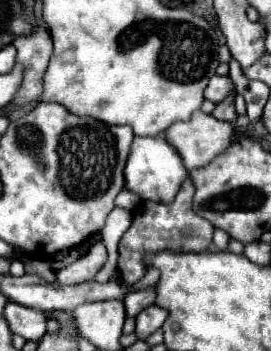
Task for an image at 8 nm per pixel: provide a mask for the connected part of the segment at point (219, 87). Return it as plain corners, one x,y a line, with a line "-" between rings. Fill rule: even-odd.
214,75
204,91
204,99
212,101
212,103
218,103
222,101
222,97
228,97
230,91
232,91
234,83
230,77
220,77
220,75

